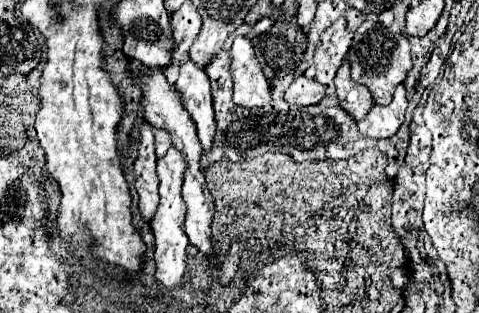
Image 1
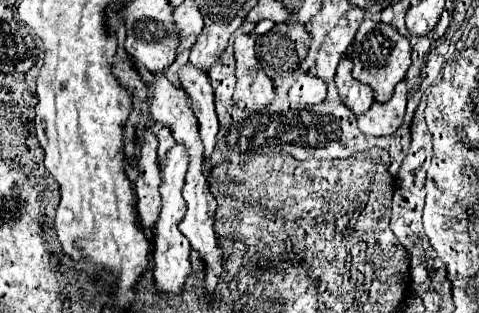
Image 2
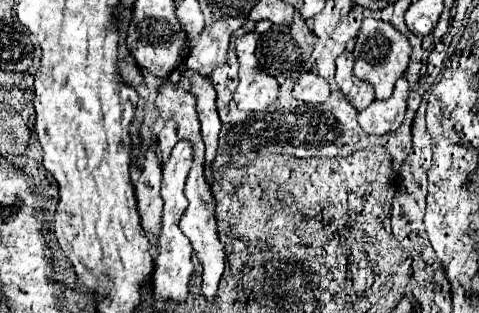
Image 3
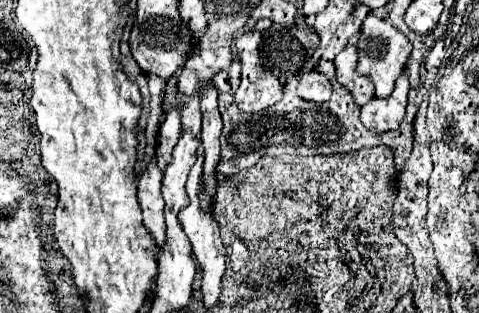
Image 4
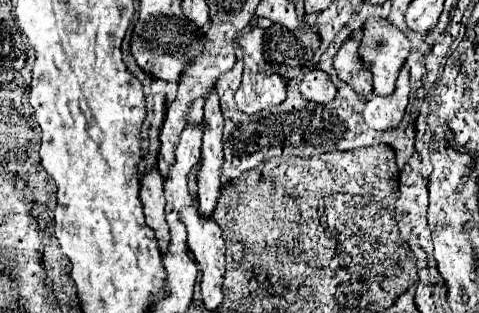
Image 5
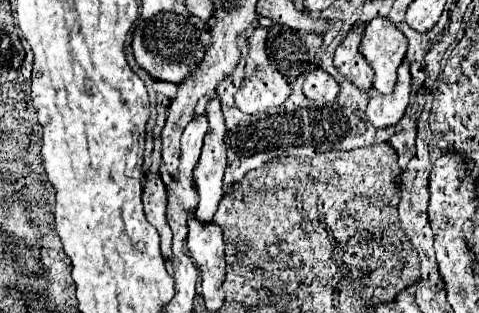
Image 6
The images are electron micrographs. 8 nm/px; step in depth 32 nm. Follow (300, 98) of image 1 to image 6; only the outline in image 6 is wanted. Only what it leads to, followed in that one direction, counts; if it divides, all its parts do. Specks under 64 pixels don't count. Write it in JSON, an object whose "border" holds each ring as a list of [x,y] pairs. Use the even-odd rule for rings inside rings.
{"border":[[[316,68],[310,72],[302,84],[302,92],[308,100],[318,104],[328,104],[336,98],[336,92],[340,92],[340,84],[322,68]]]}

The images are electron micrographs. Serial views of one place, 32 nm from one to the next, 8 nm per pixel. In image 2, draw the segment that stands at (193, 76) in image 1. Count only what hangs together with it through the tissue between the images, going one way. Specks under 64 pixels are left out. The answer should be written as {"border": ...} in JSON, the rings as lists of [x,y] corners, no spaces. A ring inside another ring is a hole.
{"border":[[[186,64],[180,68],[178,86],[190,98],[190,108],[198,120],[198,130],[200,130],[200,138],[204,144],[204,152],[206,156],[210,156],[216,144],[216,134],[218,134],[218,120],[216,120],[210,80],[202,70],[194,68],[192,64]]]}

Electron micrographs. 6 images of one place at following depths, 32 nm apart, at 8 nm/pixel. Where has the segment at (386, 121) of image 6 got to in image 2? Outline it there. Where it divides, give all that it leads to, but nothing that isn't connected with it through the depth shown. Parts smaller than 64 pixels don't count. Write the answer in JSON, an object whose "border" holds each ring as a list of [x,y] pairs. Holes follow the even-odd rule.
{"border":[[[400,82],[388,104],[372,104],[372,108],[360,116],[358,128],[366,136],[390,136],[394,134],[406,112],[406,84]]]}

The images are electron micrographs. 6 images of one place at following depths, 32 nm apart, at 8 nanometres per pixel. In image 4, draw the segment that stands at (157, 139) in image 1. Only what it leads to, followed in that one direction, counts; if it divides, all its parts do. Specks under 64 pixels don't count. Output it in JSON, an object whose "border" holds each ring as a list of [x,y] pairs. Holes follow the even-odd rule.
{"border":[[[170,112],[158,132],[158,154],[168,162],[172,158],[172,148],[180,138],[180,116]]]}

